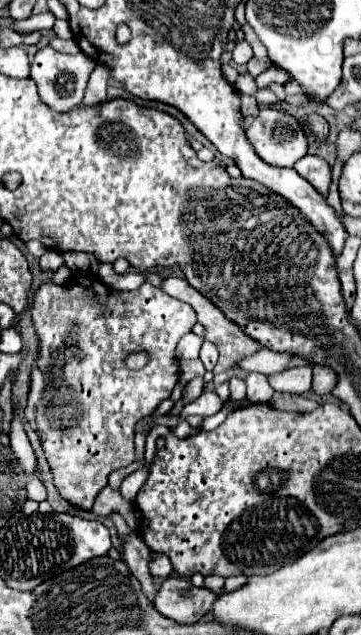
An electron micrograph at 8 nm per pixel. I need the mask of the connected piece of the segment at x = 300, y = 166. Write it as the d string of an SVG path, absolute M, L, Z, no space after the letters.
M306 154L302 160L298 160L294 164L294 170L308 180L322 196L328 196L328 188L330 188L330 166L326 160L318 158L318 156L310 156Z

